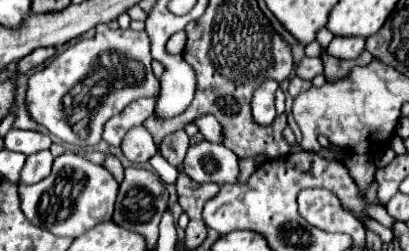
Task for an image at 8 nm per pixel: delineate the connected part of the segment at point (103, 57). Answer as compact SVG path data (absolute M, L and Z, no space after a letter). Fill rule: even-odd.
M110 30L84 38L56 56L50 66L30 74L26 108L30 120L44 126L58 140L76 148L92 148L102 140L104 124L132 100L158 98L160 84L152 72L150 40L146 32Z

